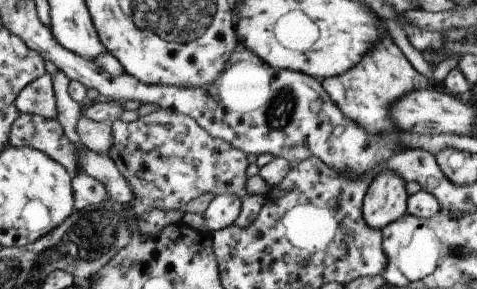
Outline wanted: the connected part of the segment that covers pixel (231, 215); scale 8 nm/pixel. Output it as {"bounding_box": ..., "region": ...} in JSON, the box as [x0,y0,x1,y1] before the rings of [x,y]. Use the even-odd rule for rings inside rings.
{"bounding_box":[202,193,242,233],"region":[[[231,193],[215,195],[207,210],[202,214],[207,230],[213,233],[235,224],[241,209],[242,202],[237,195]]]}

